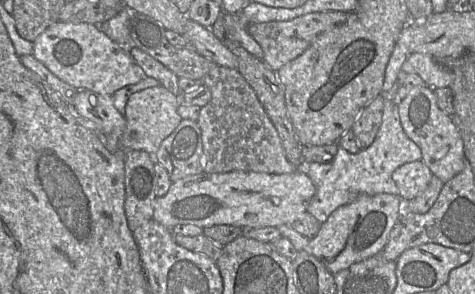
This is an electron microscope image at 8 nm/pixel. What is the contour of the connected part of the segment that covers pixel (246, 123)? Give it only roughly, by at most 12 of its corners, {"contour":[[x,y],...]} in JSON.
{"contour":[[237,69],[201,80],[205,173],[296,170]]}

